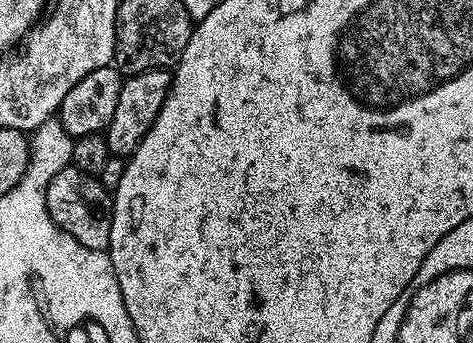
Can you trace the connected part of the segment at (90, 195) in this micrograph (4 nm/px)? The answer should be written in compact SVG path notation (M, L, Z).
M70 164L53 177L45 189L45 203L51 220L63 232L75 236L79 244L92 250L108 251L111 240L111 220L113 219L113 200L110 191L105 190L100 177L83 172Z

